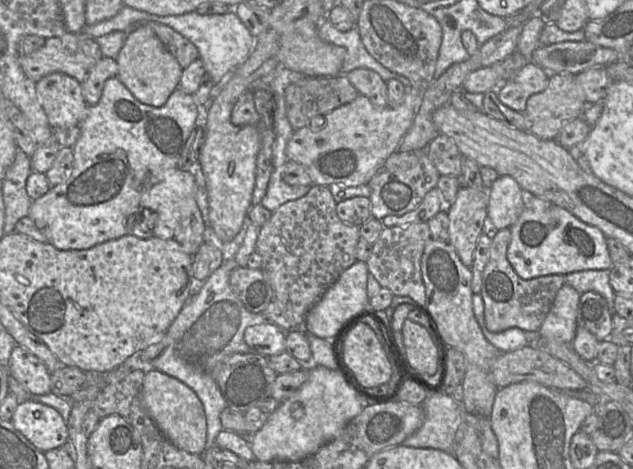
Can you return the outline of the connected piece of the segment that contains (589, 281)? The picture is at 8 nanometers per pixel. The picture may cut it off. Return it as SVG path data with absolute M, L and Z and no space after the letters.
M584 270L564 275L566 284L579 294L587 291L599 293L607 302L611 314L616 314L614 300L616 293L609 282L609 270Z

